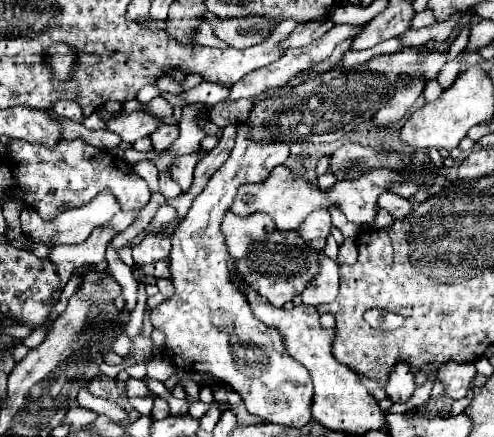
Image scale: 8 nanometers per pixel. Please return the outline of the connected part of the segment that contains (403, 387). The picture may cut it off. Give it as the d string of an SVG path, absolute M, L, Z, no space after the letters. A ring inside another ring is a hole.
M397 364L391 372L385 392L394 403L407 402L415 392L413 370L407 364Z

